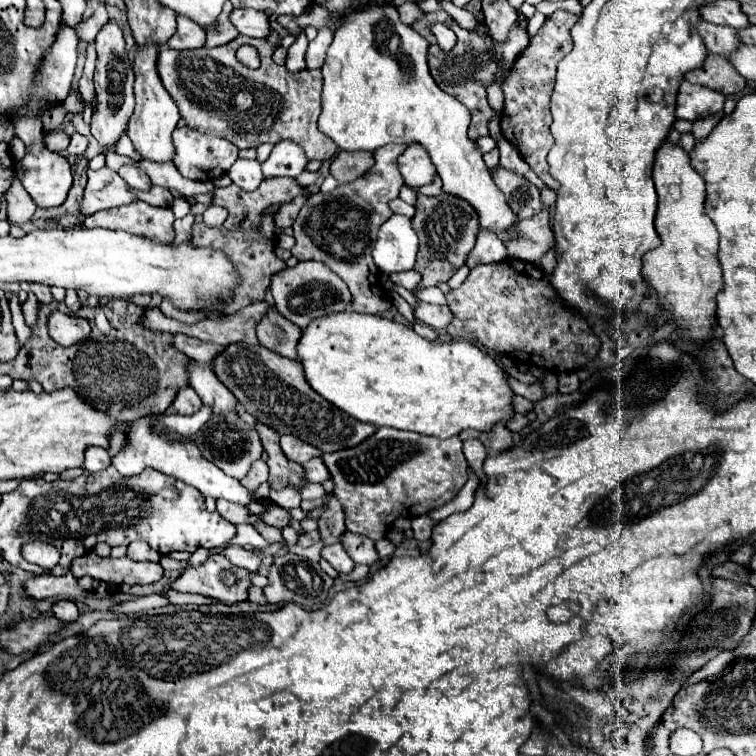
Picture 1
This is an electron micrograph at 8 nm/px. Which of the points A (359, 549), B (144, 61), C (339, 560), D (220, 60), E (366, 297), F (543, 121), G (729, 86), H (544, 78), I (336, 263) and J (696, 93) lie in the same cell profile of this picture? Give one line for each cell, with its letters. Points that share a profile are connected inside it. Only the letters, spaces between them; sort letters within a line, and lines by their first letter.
A
B
C
D
E I
F H
G
J

